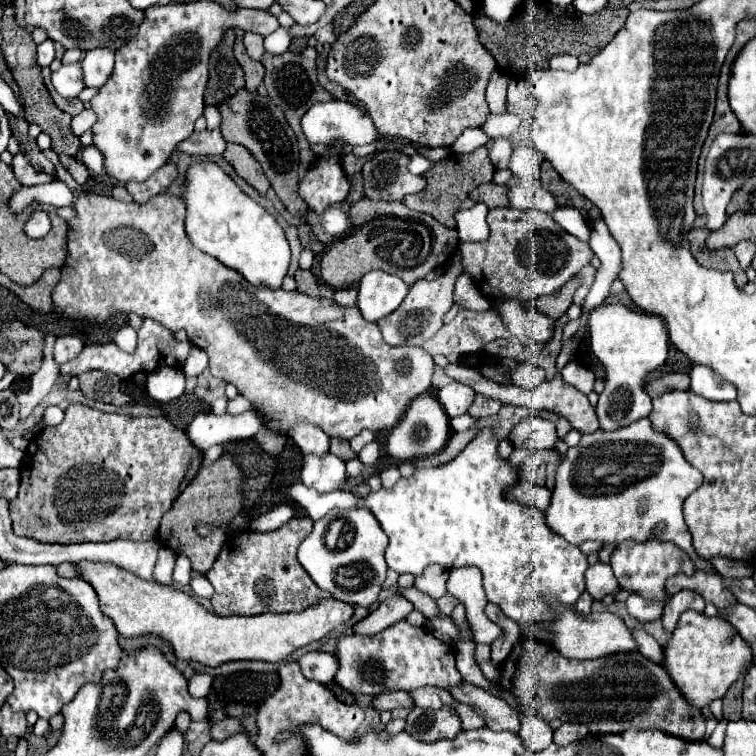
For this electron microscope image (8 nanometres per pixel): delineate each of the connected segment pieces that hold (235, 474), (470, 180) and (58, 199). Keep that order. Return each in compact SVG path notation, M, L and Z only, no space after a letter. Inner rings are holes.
M221 456L213 466L201 468L197 472L197 476L193 478L193 482L175 500L171 510L163 516L159 536L157 536L159 544L171 548L177 554L185 554L191 560L193 570L205 574L213 566L215 558L219 556L219 550L221 550L221 546L225 542L225 532L217 530L209 538L201 538L195 532L195 524L197 524L197 520L229 522L243 508L243 504L241 504L243 492L241 492L241 486L239 486L241 482L243 482L241 470L233 464L231 456Z
M485 146L477 148L475 152L471 154L451 154L447 156L445 160L433 164L425 174L423 178L427 180L427 186L423 192L419 194L411 194L403 200L403 204L413 210L413 212L423 212L423 214L429 214L433 216L437 222L441 222L443 226L447 228L455 228L455 212L463 210L463 208L469 208L473 206L473 200L469 200L469 192L473 188L477 188L479 184L485 184L485 182L491 182L493 178L493 164L489 160L489 152Z
M51 180L41 186L23 186L13 192L11 212L21 214L31 204L51 204L51 206L67 206L71 204L73 194L61 180Z

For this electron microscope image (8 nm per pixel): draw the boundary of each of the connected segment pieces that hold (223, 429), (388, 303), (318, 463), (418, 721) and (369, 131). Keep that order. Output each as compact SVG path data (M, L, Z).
M213 412L199 414L187 428L187 436L193 446L201 452L215 444L239 442L253 438L263 426L263 420L257 412L243 412L239 416L215 416Z
M373 270L359 282L359 310L365 320L377 322L395 312L405 300L409 286L393 274Z
M327 452L327 456L303 456L301 480L309 488L319 492L341 488L345 474L345 462L331 452Z
M413 708L407 716L407 728L411 736L435 742L441 738L455 738L461 732L461 720L455 708L441 708L441 710L423 710Z
M329 100L329 102L319 102L313 104L305 116L301 118L301 128L309 144L331 144L335 140L343 140L345 144L359 146L359 144L369 144L375 140L389 140L389 134L379 134L371 116L361 112L357 106L341 100Z

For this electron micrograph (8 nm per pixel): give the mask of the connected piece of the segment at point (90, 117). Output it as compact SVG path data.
M83 110L71 118L71 130L77 136L77 130L91 130L95 124L95 112L93 110Z

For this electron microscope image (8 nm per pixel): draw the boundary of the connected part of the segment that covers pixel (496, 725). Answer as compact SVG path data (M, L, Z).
M461 680L455 688L449 688L449 692L461 704L471 706L485 720L487 728L511 730L515 734L521 730L519 714L503 698L497 698L497 696L489 694L487 690L475 686L471 682L465 682L465 680Z

